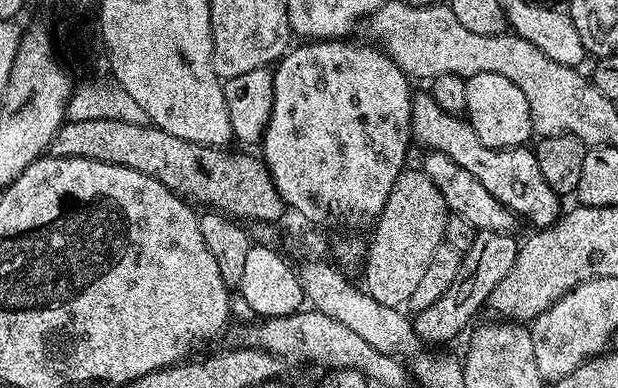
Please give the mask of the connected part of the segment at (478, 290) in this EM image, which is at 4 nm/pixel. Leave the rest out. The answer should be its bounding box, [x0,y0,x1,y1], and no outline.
[414,230,518,343]

